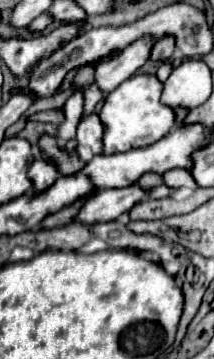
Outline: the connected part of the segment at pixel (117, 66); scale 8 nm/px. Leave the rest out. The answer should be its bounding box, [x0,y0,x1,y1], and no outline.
[95,36,153,96]

